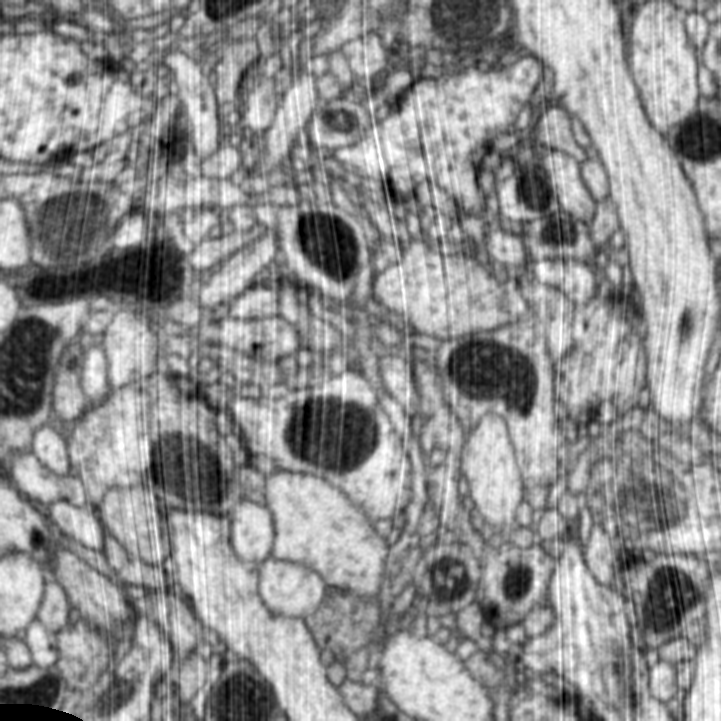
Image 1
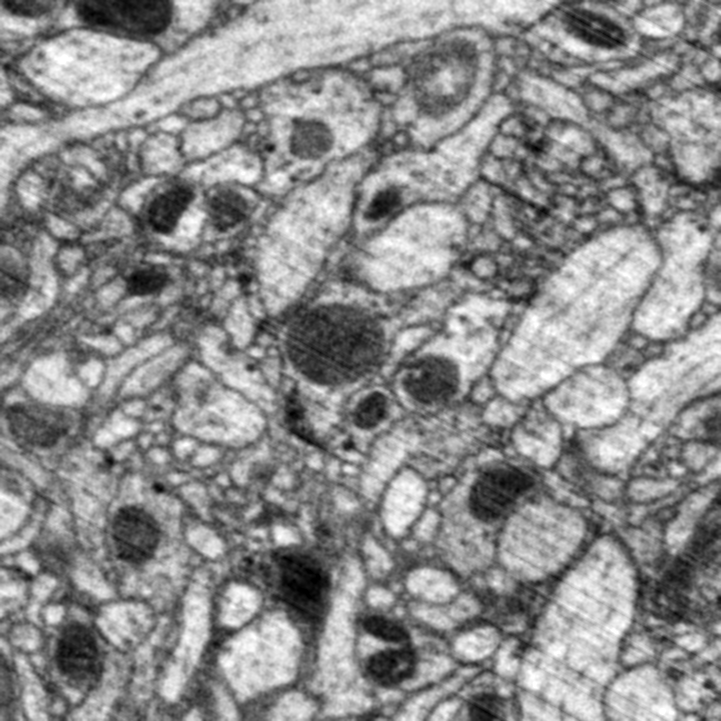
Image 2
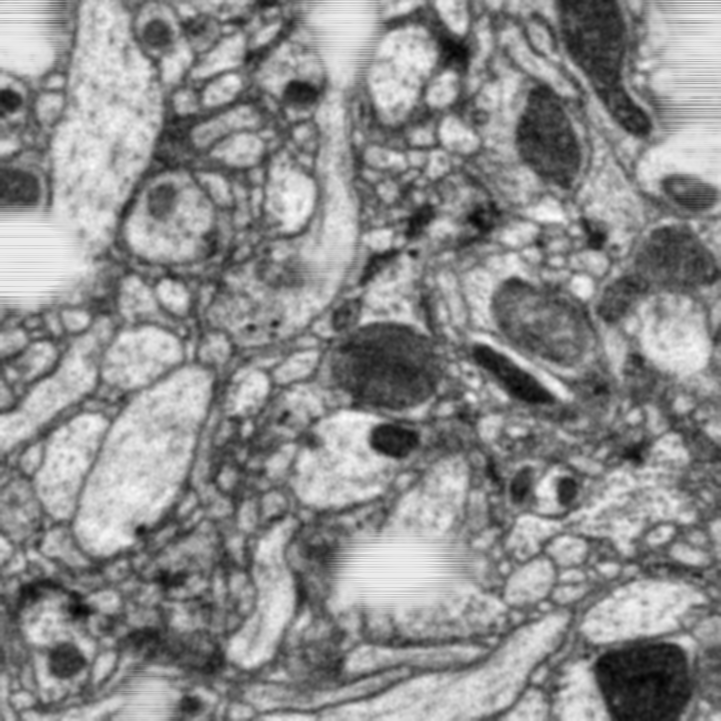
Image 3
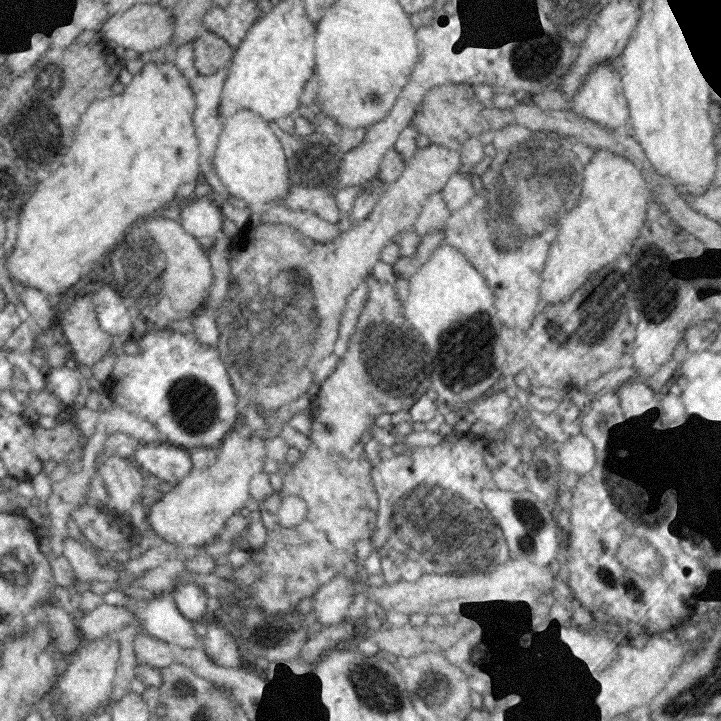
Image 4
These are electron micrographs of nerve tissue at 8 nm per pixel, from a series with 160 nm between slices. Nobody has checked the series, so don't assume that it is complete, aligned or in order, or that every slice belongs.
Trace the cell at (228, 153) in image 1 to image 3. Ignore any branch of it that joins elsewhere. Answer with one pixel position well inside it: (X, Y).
(457, 137)

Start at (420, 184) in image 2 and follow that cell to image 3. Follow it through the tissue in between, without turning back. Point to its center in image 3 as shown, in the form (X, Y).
(258, 639)

